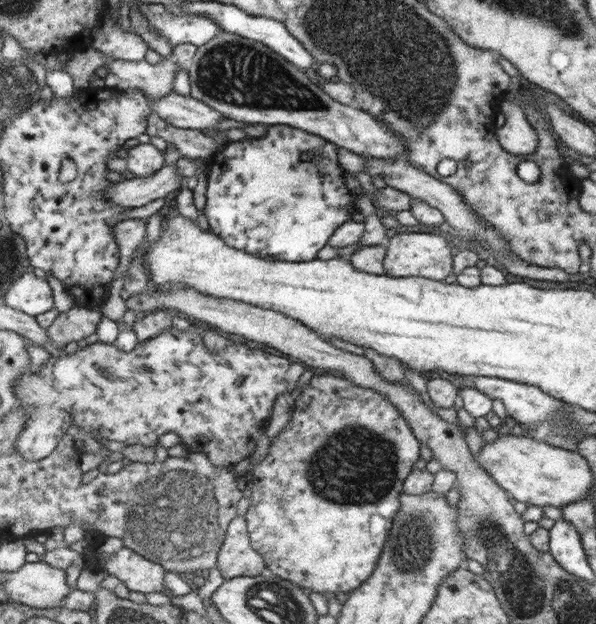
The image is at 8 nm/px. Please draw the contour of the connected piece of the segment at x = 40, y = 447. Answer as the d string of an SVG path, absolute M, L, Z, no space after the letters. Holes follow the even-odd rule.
M193 326L186 331L170 328L151 340L137 343L129 352L101 342L82 345L71 354L50 355L40 371L31 373L27 370L18 378L16 395L30 412L30 419L17 439L17 451L27 461L44 460L64 440L55 438L55 434L58 436L61 430L75 425L90 436L100 432L107 440L123 442L126 446L141 444L154 447L163 434L176 432L189 452L207 455L215 466L232 467L241 460L252 458L255 442L266 429L275 398L279 394L291 394L301 374L301 363L295 364L287 357L279 358L248 348L245 342L234 342L225 350L210 352L206 349L201 330ZM104 368L106 376L101 375Z

